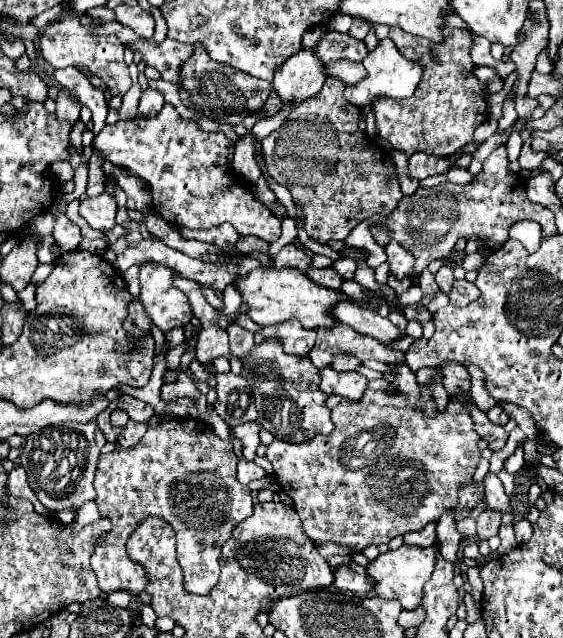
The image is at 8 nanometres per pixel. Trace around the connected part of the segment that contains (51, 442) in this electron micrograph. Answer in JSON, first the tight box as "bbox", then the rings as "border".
{"bbox":[20,420,106,512],"border":[[[94,420],[88,424],[62,424],[58,426],[58,430],[62,432],[56,432],[56,426],[48,426],[42,432],[28,436],[20,454],[20,462],[28,474],[32,490],[36,492],[40,502],[54,512],[68,506],[80,508],[84,502],[96,500],[92,482],[100,448],[106,444],[104,434]]]}

